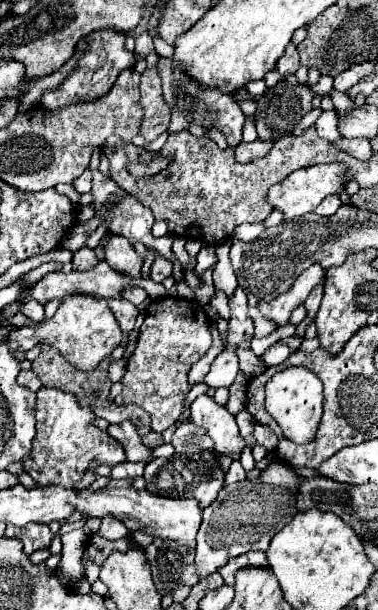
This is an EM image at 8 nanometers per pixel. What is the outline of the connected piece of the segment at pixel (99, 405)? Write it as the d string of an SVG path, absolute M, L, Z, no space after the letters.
M44 345L42 353L32 361L32 371L40 377L40 381L42 381L44 387L52 387L52 389L74 393L78 397L78 401L82 401L82 405L92 405L94 413L98 417L104 417L110 423L132 421L136 425L136 429L138 429L140 435L150 433L150 417L138 405L106 405L106 399L108 399L108 393L110 393L110 387L112 387L112 381L108 377L108 363L110 363L110 357L106 357L104 361L100 361L100 365L96 369L92 369L92 371L80 371L74 365L70 365L54 345Z

